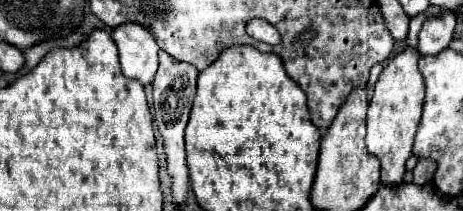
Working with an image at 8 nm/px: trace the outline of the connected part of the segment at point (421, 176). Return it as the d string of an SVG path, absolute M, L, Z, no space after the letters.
M419 158L413 169L413 182L418 185L428 184L432 181L433 174L437 168L436 163L432 160Z

